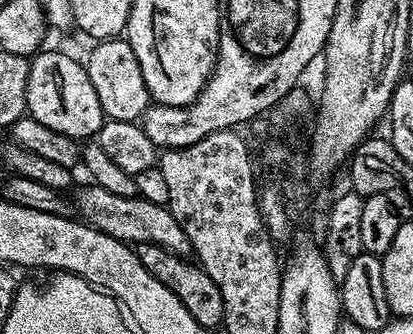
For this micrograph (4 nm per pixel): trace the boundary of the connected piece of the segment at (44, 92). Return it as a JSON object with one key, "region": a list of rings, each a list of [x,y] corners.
{"region":[[[43,49],[30,60],[29,85],[27,86],[27,115],[57,129],[80,141],[98,136],[105,122],[101,101],[93,90],[93,81],[89,81],[86,66],[59,51]]]}

